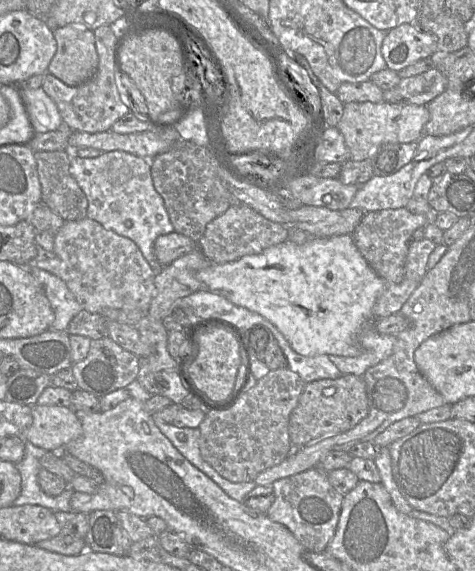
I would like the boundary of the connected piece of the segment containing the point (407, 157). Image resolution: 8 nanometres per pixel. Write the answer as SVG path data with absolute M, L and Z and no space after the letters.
M417 142L380 144L369 158L374 175L396 173L414 158L416 150Z

